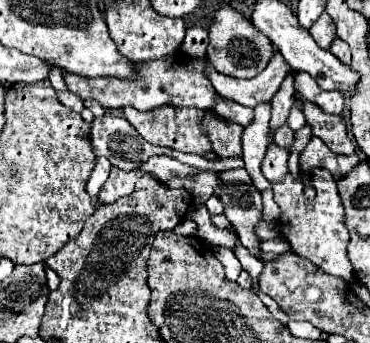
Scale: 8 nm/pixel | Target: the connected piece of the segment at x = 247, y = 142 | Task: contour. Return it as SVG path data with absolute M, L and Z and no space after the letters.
M266 101L266 103L260 103L256 105L256 117L254 117L254 123L250 127L244 129L242 133L242 149L244 149L244 167L246 171L250 173L252 177L252 183L256 189L264 191L264 189L270 189L272 183L262 175L262 159L266 155L266 147L268 147L268 121L270 121L270 109L272 105Z

